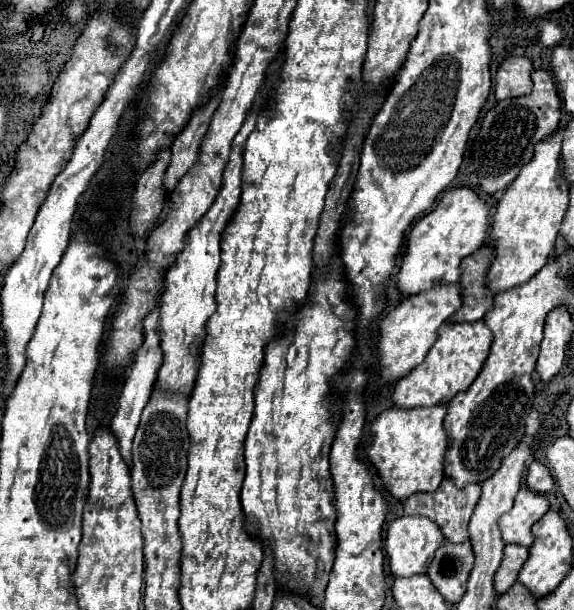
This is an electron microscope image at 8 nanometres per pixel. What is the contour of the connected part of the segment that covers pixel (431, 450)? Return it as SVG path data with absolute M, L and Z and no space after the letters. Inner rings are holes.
M448 403L414 409L392 407L374 419L370 427L374 441L366 455L376 467L384 487L396 499L406 499L418 491L432 493L444 479L444 455L448 451L448 435L444 431L446 411Z

